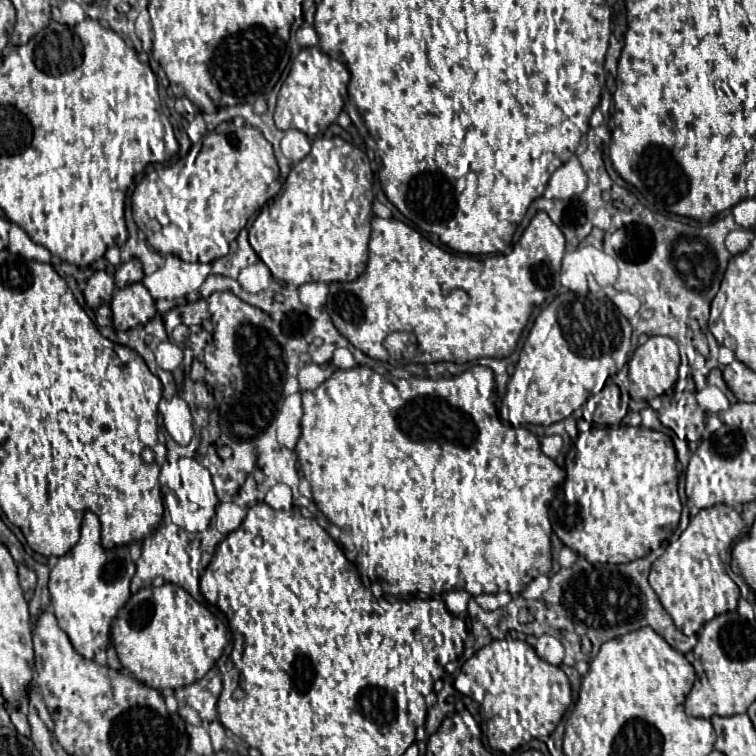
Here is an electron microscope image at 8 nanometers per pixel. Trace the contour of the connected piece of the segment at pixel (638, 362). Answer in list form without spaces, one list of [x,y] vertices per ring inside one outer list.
[[[650,336],[642,346],[636,348],[634,356],[628,362],[630,398],[632,400],[650,400],[654,396],[662,396],[666,390],[670,390],[676,384],[679,366],[678,344],[668,336]]]

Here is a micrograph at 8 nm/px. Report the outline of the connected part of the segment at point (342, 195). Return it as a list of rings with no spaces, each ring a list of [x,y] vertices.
[[[340,136],[318,137],[312,142],[312,152],[290,170],[280,194],[262,208],[248,229],[250,246],[276,280],[292,286],[302,286],[306,282],[350,282],[366,270],[370,222],[374,218],[372,174],[366,154]]]

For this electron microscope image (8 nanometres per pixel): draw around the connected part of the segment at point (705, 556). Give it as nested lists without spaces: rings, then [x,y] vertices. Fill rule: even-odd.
[[[724,504],[700,510],[686,530],[652,564],[650,586],[672,616],[676,628],[686,636],[696,634],[708,620],[736,610],[740,590],[727,572],[735,539],[746,531],[740,514]]]

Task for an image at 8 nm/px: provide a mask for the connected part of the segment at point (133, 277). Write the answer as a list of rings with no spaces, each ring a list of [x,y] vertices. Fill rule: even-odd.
[[[132,258],[124,264],[120,264],[116,268],[116,274],[114,274],[114,282],[116,282],[116,288],[126,288],[128,284],[134,284],[134,282],[140,282],[144,278],[144,270],[142,270],[142,262],[138,258]]]

